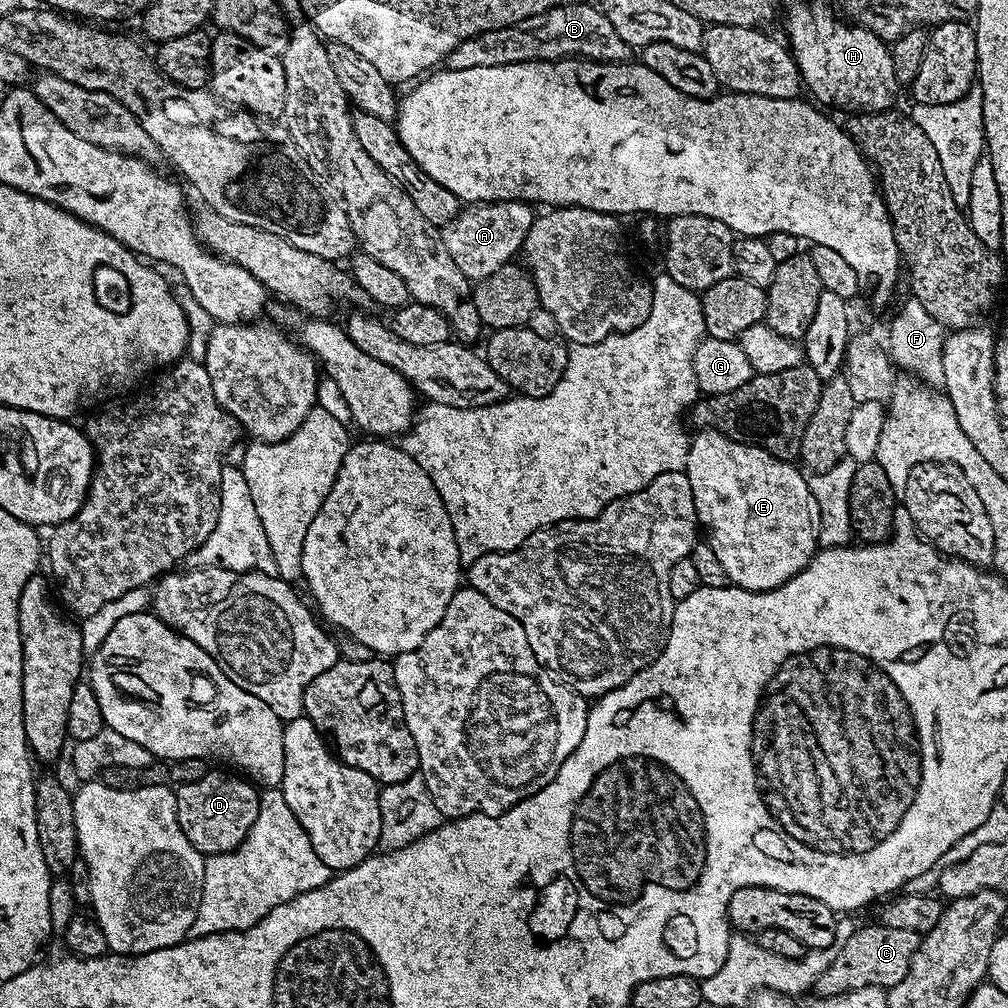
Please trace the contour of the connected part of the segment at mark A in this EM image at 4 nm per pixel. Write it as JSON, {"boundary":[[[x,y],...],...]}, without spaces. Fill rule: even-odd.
{"boundary":[[[499,200],[489,204],[473,204],[461,207],[455,220],[448,223],[442,235],[454,258],[454,266],[462,270],[469,282],[490,278],[494,270],[513,263],[524,247],[526,234],[534,219],[534,208],[522,200]]]}

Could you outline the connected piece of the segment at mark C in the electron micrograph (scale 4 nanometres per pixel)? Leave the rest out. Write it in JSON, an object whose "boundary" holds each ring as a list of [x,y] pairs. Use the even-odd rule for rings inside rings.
{"boundary":[[[879,922],[860,928],[844,945],[836,948],[836,957],[824,973],[816,979],[814,992],[816,996],[833,996],[850,990],[858,990],[862,986],[878,986],[882,989],[894,987],[906,976],[910,968],[910,958],[914,958],[914,950],[918,950],[921,933],[910,930],[898,930],[894,926],[886,926]]]}

